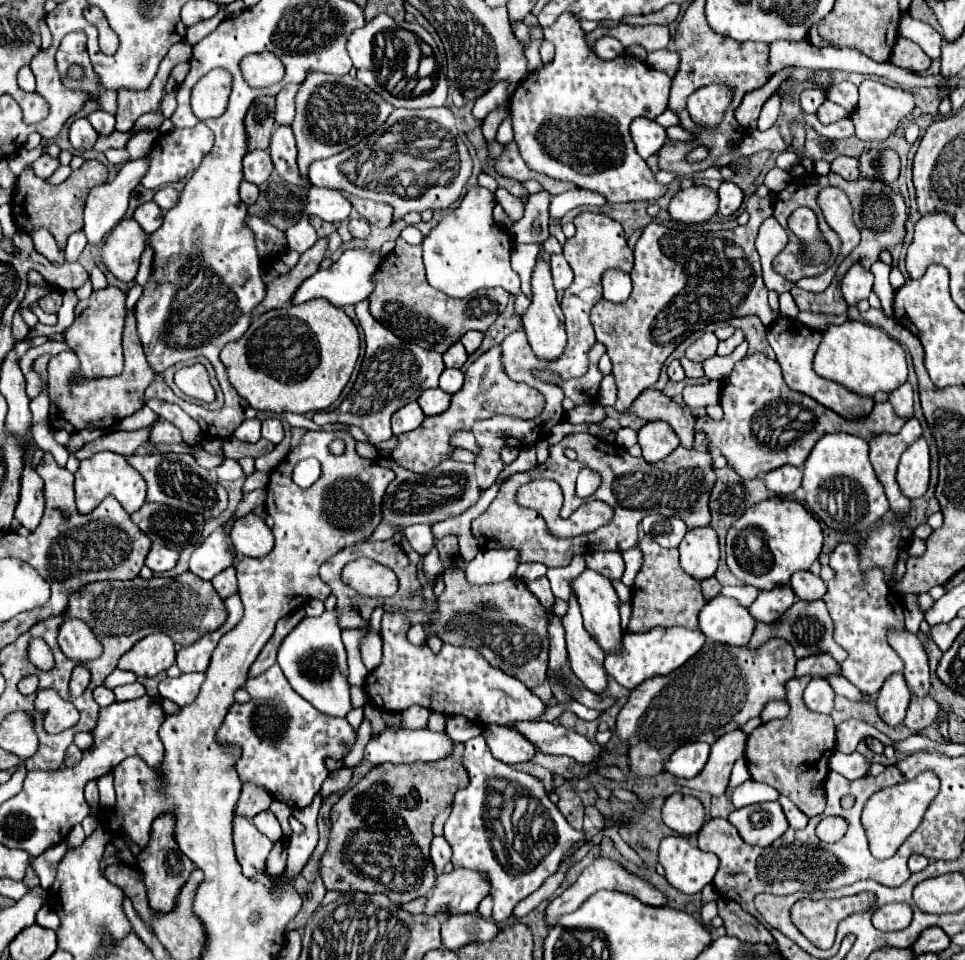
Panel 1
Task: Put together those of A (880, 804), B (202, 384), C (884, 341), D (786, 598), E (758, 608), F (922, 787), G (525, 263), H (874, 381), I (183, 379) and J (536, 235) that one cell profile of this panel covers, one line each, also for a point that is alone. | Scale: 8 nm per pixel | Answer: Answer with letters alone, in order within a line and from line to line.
A F
B I
C H
D E
G
J

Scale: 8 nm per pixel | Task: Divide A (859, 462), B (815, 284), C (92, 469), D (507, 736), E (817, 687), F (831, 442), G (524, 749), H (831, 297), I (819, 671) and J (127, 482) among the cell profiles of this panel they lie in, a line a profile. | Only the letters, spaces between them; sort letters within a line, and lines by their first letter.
A F
B
C J
D G
E
H
I

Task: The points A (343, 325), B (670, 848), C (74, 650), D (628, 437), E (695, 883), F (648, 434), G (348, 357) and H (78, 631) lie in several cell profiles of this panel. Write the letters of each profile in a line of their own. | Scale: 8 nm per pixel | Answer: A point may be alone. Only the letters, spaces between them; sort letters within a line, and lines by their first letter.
A G
B E
C H
D
F

